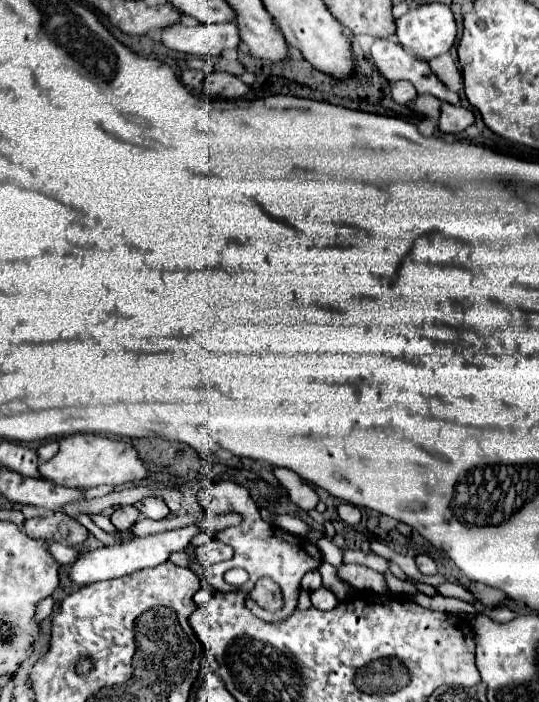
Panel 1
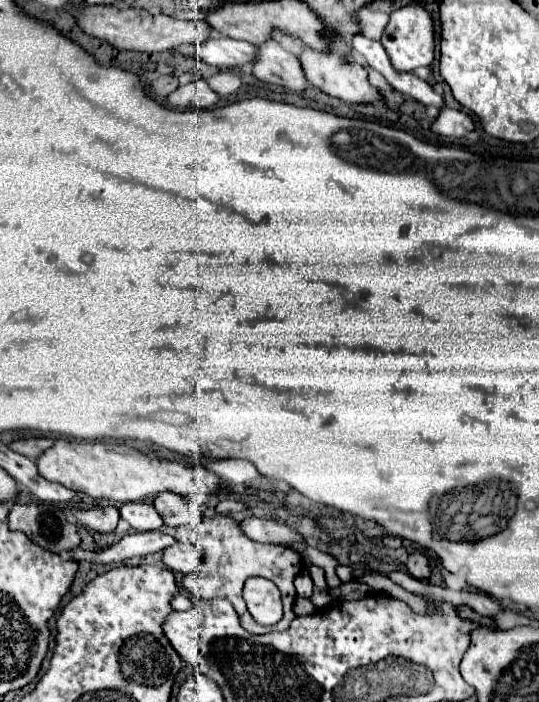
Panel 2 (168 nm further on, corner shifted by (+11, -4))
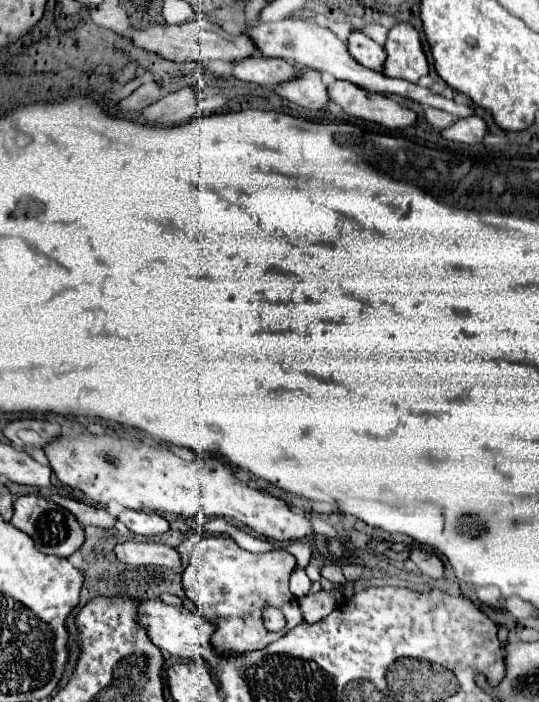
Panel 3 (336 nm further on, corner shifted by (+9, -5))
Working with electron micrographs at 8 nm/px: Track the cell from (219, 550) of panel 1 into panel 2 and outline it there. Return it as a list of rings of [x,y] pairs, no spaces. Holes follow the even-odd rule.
[[[178,542],[178,544],[164,550],[162,562],[170,570],[178,570],[178,572],[182,572],[186,576],[192,570],[196,570],[196,566],[200,564],[200,552],[198,552],[198,548],[194,544],[180,544]]]

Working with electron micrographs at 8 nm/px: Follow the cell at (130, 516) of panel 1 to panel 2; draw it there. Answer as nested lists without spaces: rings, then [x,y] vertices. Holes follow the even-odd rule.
[[[94,506],[88,510],[74,510],[72,516],[76,518],[78,524],[100,532],[100,534],[108,534],[114,532],[120,520],[120,510],[116,506]]]

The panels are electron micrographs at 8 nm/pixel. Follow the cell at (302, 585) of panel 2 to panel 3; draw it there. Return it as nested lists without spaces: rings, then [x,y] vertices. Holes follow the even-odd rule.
[[[298,567],[298,569],[294,571],[294,575],[290,577],[290,591],[300,599],[300,597],[308,595],[310,587],[312,587],[312,583],[310,583],[308,575],[304,573],[304,569],[302,569],[302,567]]]

